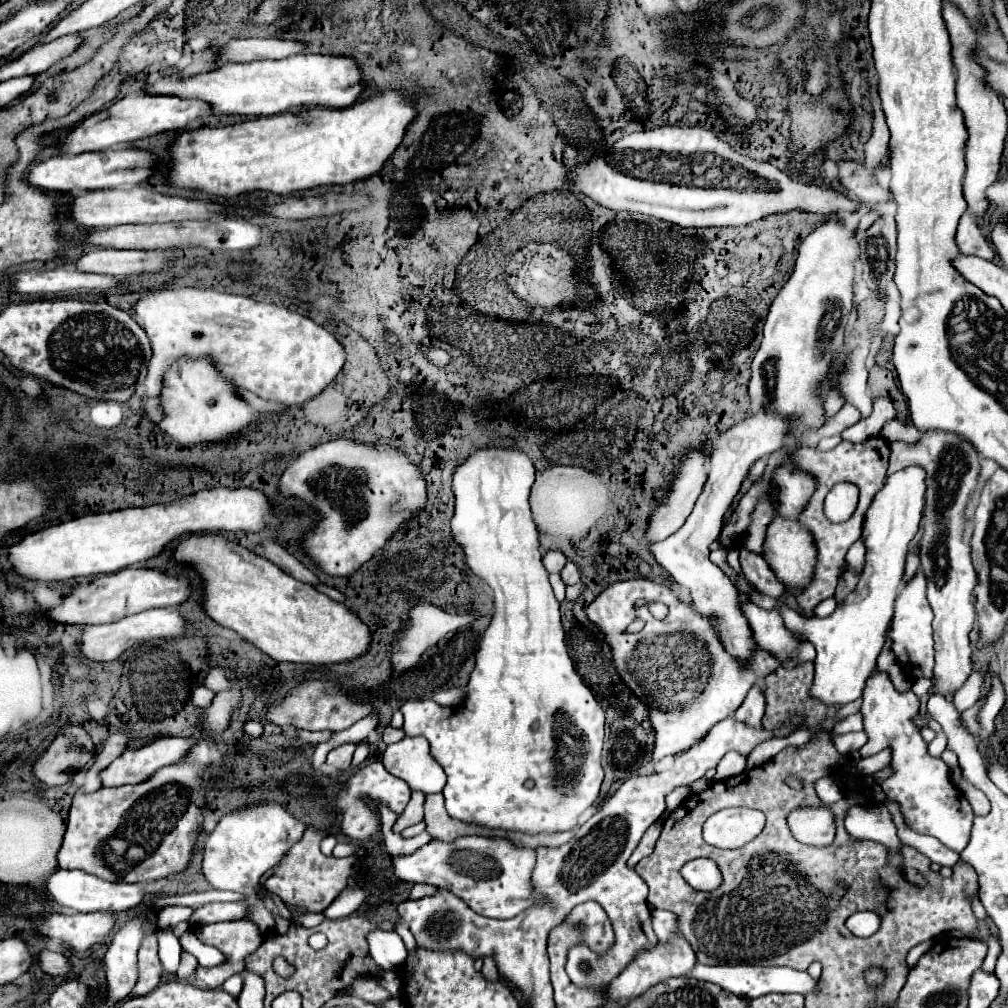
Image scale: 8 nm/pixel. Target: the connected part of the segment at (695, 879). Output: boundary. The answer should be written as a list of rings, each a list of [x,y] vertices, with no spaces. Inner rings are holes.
[[[696,858],[684,864],[682,876],[694,890],[702,892],[712,892],[722,884],[722,872],[718,870],[716,862],[708,858]]]

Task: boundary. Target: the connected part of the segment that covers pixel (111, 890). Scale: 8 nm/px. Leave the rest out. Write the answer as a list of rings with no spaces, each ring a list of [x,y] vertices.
[[[58,870],[46,880],[48,896],[66,908],[74,908],[78,912],[126,912],[136,908],[142,902],[142,886],[140,884],[114,884],[92,874],[80,870]]]

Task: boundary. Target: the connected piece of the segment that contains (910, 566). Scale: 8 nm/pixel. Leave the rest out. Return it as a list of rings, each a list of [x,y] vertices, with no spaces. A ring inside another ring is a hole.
[[[916,544],[916,552],[914,554],[910,554],[908,556],[908,560],[906,560],[906,576],[904,576],[904,580],[908,580],[910,576],[914,576],[916,574],[916,570],[920,568],[920,558],[918,558],[918,550],[920,550],[920,544]]]

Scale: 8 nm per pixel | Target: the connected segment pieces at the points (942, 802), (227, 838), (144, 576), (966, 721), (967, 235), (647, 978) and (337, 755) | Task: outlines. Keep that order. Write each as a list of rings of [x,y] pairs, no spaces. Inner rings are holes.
[[[874,670],[866,680],[862,700],[864,732],[868,734],[868,742],[860,748],[860,754],[872,756],[886,746],[892,748],[890,764],[894,768],[894,774],[880,784],[886,792],[886,798],[898,802],[900,812],[912,830],[930,834],[950,850],[962,852],[970,840],[974,812],[968,800],[964,800],[962,792],[950,782],[950,768],[940,758],[932,758],[926,752],[926,742],[922,740],[920,730],[912,724],[914,716],[920,710],[920,698],[914,692],[896,692],[888,672]]]
[[[262,800],[228,812],[220,818],[218,826],[208,834],[204,846],[202,874],[216,890],[232,890],[244,894],[244,906],[248,910],[246,918],[254,922],[260,932],[272,932],[276,922],[274,914],[264,906],[266,892],[260,886],[260,878],[280,862],[280,856],[300,840],[306,824],[294,818],[280,802]],[[262,894],[262,896],[260,896]]]
[[[124,568],[114,574],[100,576],[92,582],[76,584],[60,604],[48,608],[44,618],[58,624],[106,624],[150,608],[170,608],[184,602],[190,594],[190,580],[184,576],[168,576],[150,568]]]
[[[974,706],[974,708],[970,708],[968,712],[962,712],[962,724],[970,730],[970,734],[974,734],[974,736],[978,736],[980,734],[980,728],[978,728],[978,724],[976,724],[976,718],[974,718],[974,714],[976,714],[976,710],[978,710],[978,706]]]
[[[964,212],[962,218],[960,218],[958,244],[960,244],[960,252],[964,256],[978,256],[978,258],[984,258],[984,260],[992,260],[994,258],[992,246],[980,234],[980,228],[978,228],[976,220],[972,220],[972,216],[968,212]]]
[[[674,934],[668,942],[656,942],[654,946],[640,950],[640,952],[630,960],[630,964],[622,970],[622,974],[616,976],[616,978],[610,982],[608,996],[610,996],[612,1000],[620,1000],[620,1004],[624,1004],[624,1002],[640,996],[642,992],[646,992],[650,986],[654,986],[654,984],[670,978],[670,976],[686,976],[694,966],[696,966],[696,954],[694,954],[694,950],[690,948],[688,940],[682,938],[680,934]]]
[[[348,742],[348,744],[340,744],[336,748],[330,750],[328,754],[328,764],[336,766],[338,770],[344,770],[344,768],[350,768],[350,762],[352,762],[352,754],[356,750],[356,744]]]

